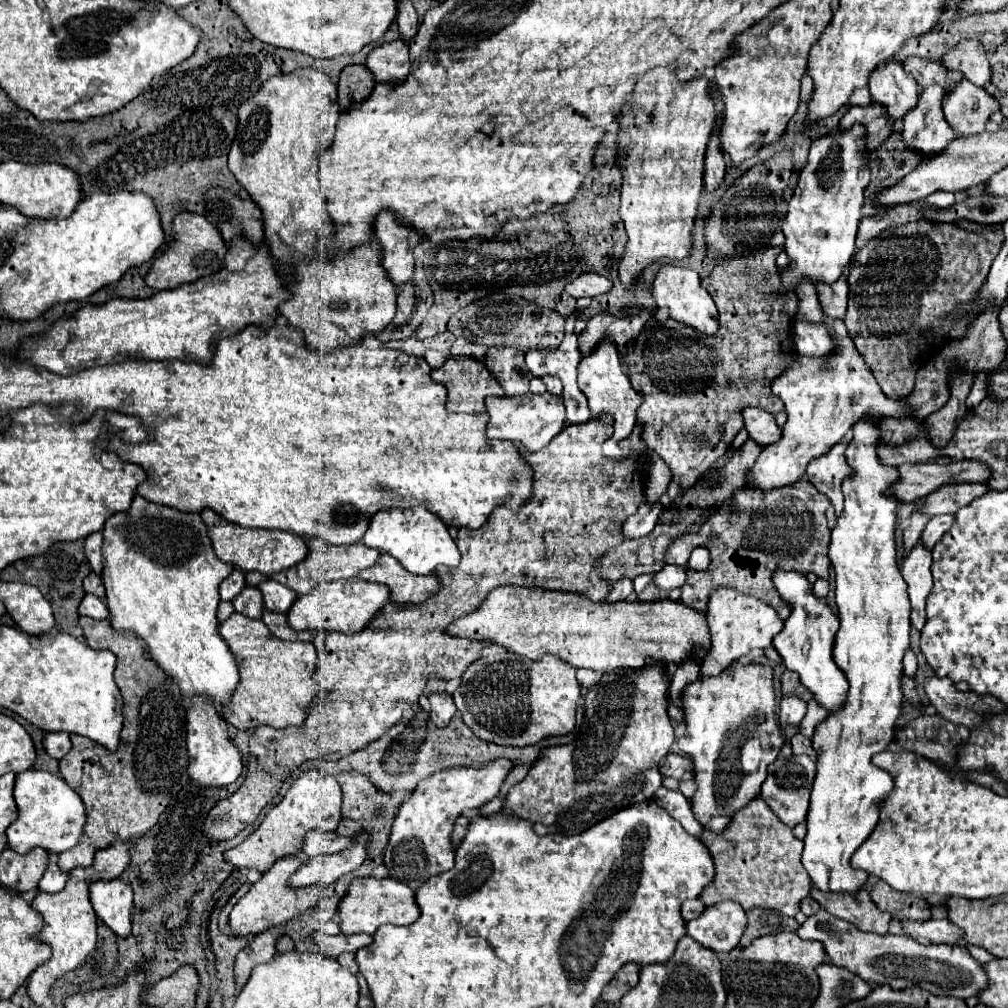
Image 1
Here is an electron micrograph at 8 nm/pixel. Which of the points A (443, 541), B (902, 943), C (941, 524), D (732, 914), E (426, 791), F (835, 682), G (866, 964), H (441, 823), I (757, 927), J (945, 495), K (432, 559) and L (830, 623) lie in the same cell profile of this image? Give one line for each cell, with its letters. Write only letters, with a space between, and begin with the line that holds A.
A K
B G
C
D
E H
F L
I
J

